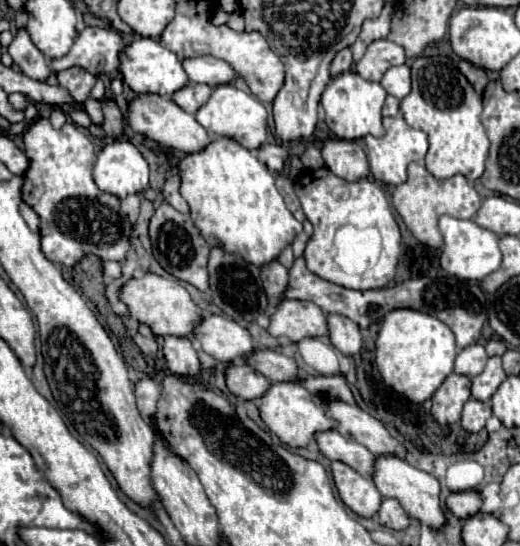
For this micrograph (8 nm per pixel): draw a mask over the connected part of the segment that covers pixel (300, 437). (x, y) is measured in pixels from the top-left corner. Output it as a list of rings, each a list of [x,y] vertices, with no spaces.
[[[275,383],[267,389],[267,393],[261,397],[261,419],[265,425],[289,447],[307,447],[309,443],[315,441],[317,433],[337,429],[335,419],[327,417],[327,403],[329,399],[321,395],[309,393],[303,385],[299,383]]]

